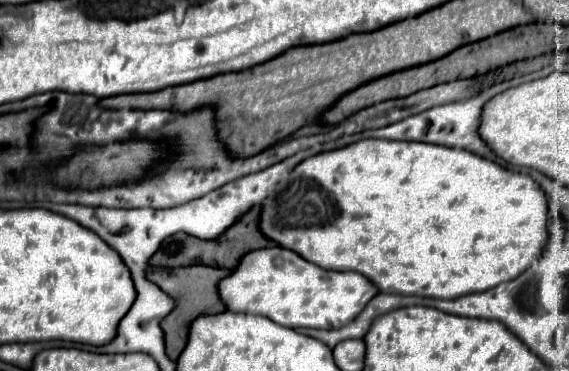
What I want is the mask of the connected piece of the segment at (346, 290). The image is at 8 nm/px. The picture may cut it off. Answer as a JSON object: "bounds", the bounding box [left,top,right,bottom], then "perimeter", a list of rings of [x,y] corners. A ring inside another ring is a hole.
{"bounds":[218,246,378,328],"perimeter":[[[280,246],[248,252],[240,258],[236,270],[220,280],[218,296],[228,312],[248,312],[266,316],[288,328],[340,328],[354,320],[364,304],[376,296],[378,290],[368,278],[356,272],[322,270],[310,264],[296,252]],[[276,258],[282,262],[276,264]]]}

